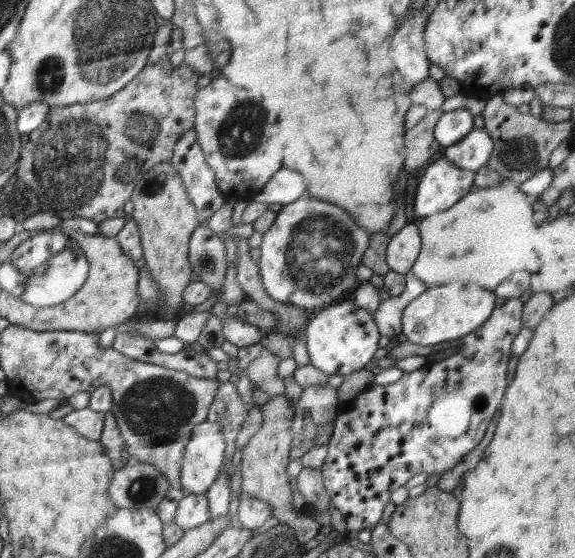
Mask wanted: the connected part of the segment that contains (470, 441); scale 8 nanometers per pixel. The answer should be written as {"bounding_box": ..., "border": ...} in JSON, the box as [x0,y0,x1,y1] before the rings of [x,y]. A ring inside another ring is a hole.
{"bounding_box":[319,298,524,535],"border":[[[519,298],[508,299],[504,305],[494,309],[481,327],[465,336],[462,342],[465,350],[459,350],[442,361],[427,362],[413,372],[405,372],[395,383],[369,388],[355,397],[355,404],[349,412],[337,415],[332,424],[331,439],[326,445],[327,457],[319,468],[331,503],[345,518],[348,535],[362,529],[373,529],[375,524],[382,523],[383,512],[391,501],[392,493],[405,486],[411,478],[422,472],[443,475],[477,447],[504,399],[508,359],[512,341],[523,328],[523,308],[524,303]]]}

